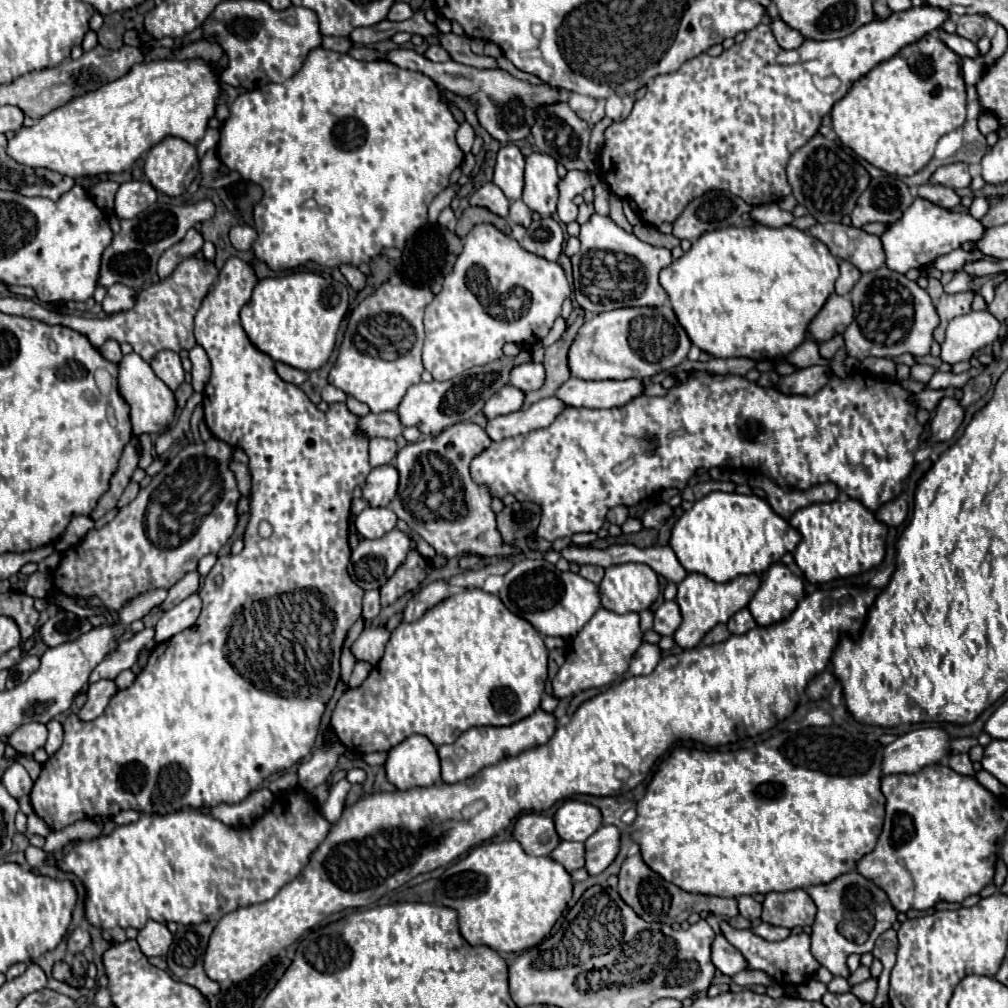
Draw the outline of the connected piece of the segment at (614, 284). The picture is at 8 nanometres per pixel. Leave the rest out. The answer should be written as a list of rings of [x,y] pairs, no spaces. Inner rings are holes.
[[[597,213],[581,225],[579,240],[581,250],[571,258],[571,264],[575,300],[583,310],[599,314],[623,306],[661,306],[667,300],[667,292],[659,284],[661,268],[669,266],[673,260],[667,248],[645,244],[635,234],[619,228],[609,216],[599,216]],[[617,254],[621,254],[621,268],[617,262],[611,262]],[[619,276],[621,280],[613,280]]]

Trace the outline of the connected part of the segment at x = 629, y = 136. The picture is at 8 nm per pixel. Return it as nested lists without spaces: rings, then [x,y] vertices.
[[[909,8],[905,12],[893,12],[887,20],[869,22],[841,40],[805,40],[803,46],[793,52],[779,48],[771,28],[761,22],[747,32],[757,36],[745,36],[741,44],[735,44],[721,56],[713,58],[709,54],[699,54],[687,60],[677,72],[657,76],[647,86],[645,96],[635,102],[629,118],[605,130],[599,174],[613,194],[637,202],[643,222],[651,226],[673,222],[691,200],[711,190],[729,190],[749,206],[779,202],[783,196],[791,194],[785,176],[791,154],[819,132],[823,116],[831,111],[834,103],[849,92],[855,80],[865,76],[879,62],[893,58],[903,46],[939,30],[947,18],[949,12],[941,8]]]

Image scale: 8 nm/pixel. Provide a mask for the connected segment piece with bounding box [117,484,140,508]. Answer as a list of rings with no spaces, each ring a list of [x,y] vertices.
[[[129,484],[120,497],[120,500],[118,500],[117,507],[122,508],[132,502],[137,497],[139,490],[139,484]]]

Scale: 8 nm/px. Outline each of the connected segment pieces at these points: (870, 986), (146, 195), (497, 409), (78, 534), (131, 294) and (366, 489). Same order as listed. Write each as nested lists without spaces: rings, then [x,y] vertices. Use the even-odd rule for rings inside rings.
[[[869,978],[857,986],[847,986],[846,990],[852,992],[863,1004],[869,1004],[875,998],[875,988],[877,988],[877,980]]]
[[[125,182],[115,196],[115,212],[119,218],[133,218],[157,200],[157,192],[147,182]]]
[[[505,386],[501,390],[497,390],[483,408],[483,414],[491,420],[493,416],[505,416],[509,412],[517,412],[523,404],[523,392],[517,390],[515,386]]]
[[[73,516],[64,534],[54,544],[55,550],[64,552],[79,543],[85,534],[94,527],[94,521],[86,516]]]
[[[113,284],[111,288],[107,288],[107,296],[101,306],[107,314],[119,314],[131,310],[133,304],[135,304],[135,290],[123,284]]]
[[[377,466],[367,476],[363,486],[363,498],[369,502],[371,508],[387,506],[397,492],[397,470],[395,466]]]

